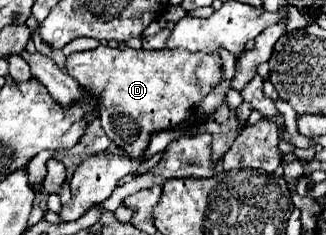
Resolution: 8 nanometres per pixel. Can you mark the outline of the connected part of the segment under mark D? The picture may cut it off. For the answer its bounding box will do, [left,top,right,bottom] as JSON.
[65,45,221,157]

